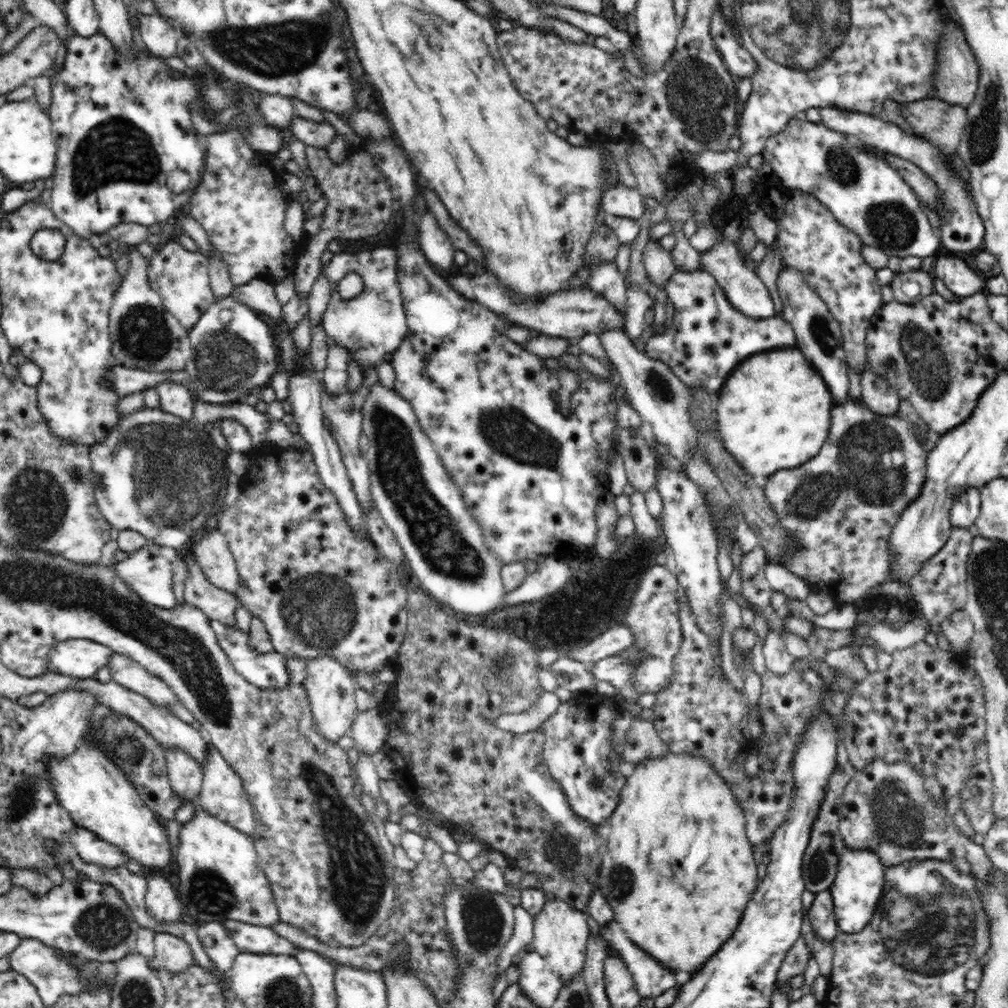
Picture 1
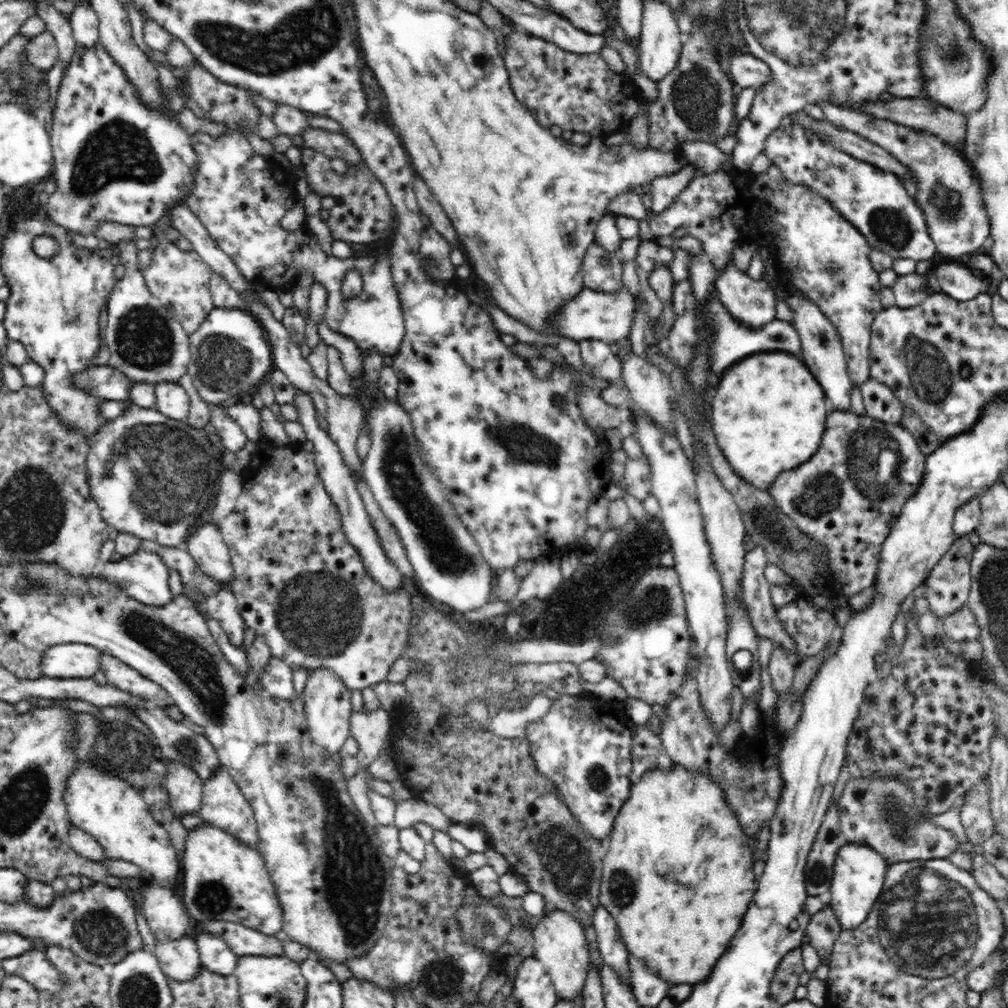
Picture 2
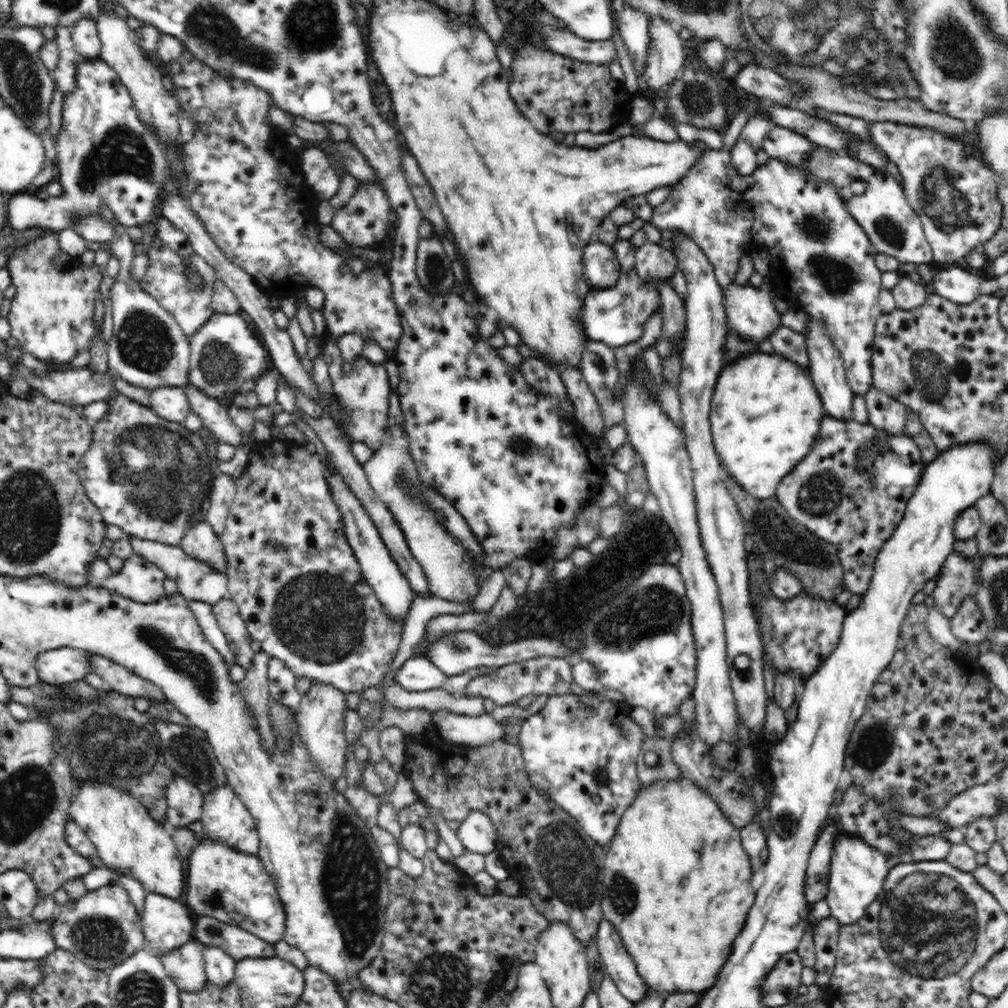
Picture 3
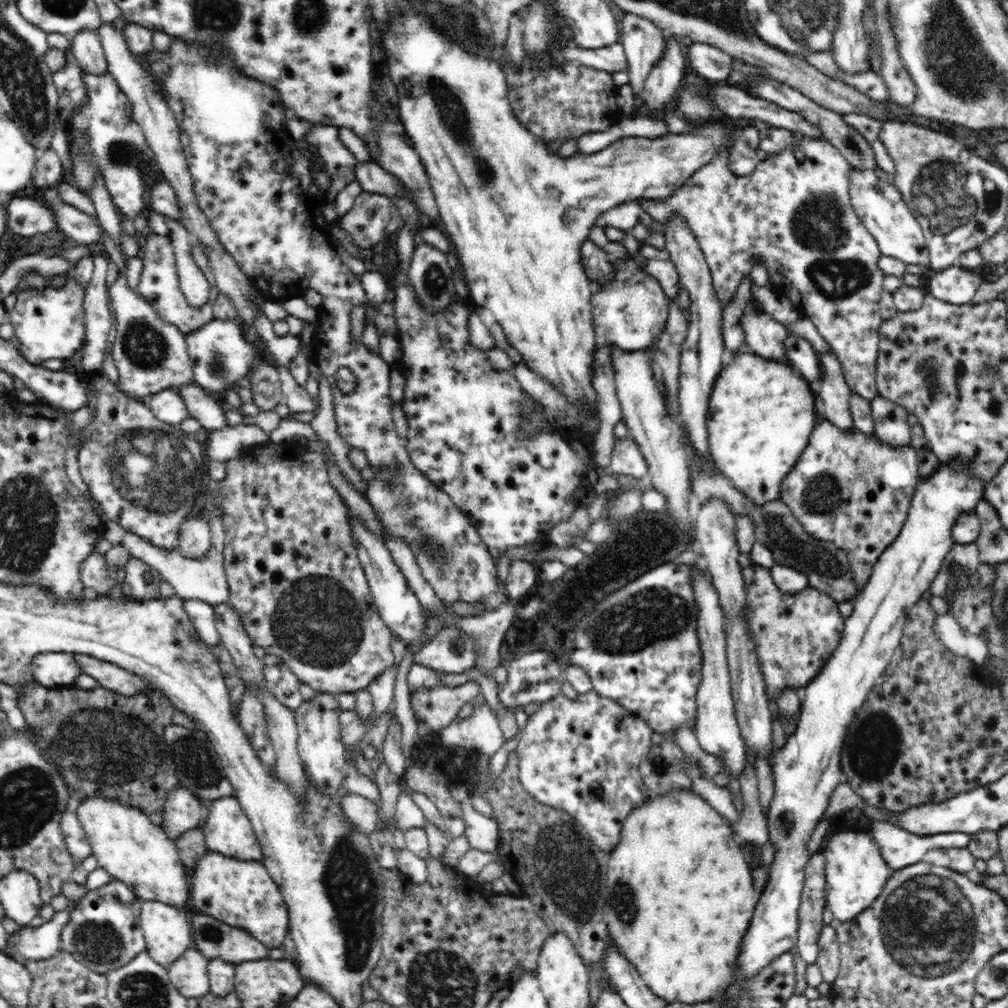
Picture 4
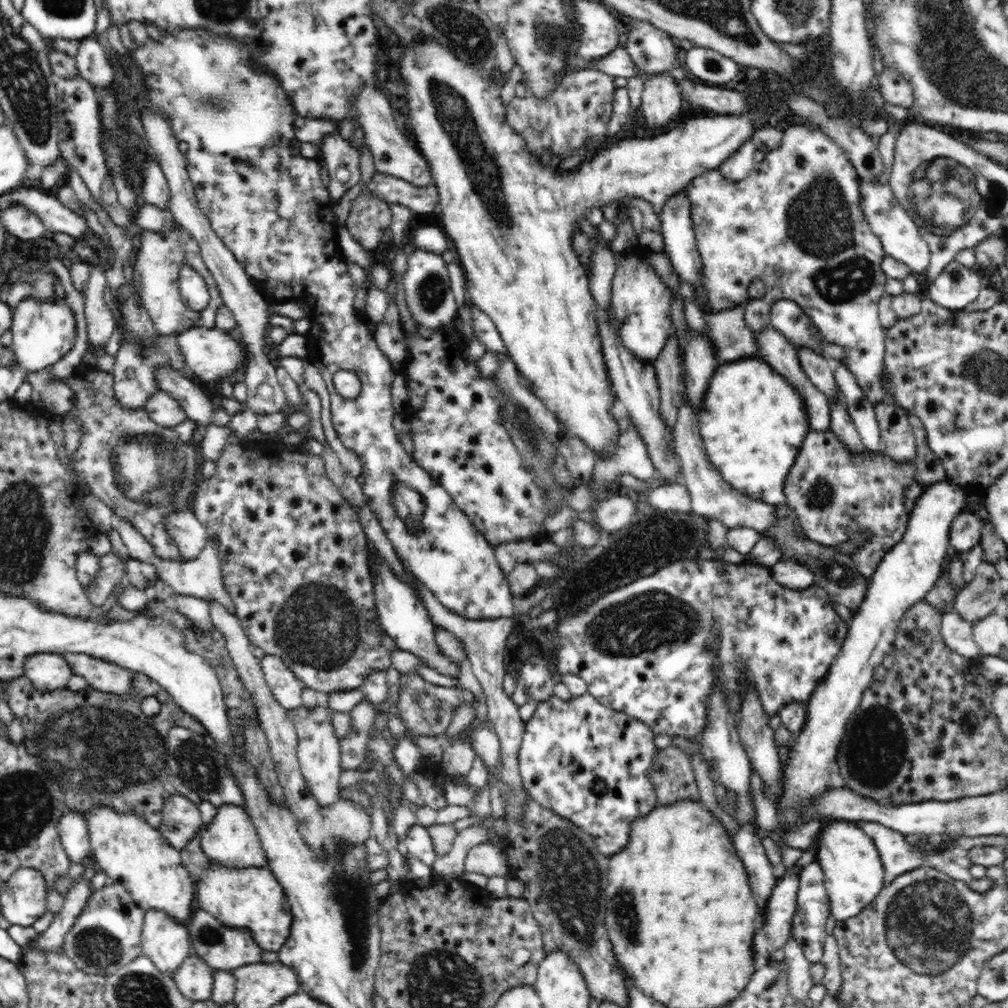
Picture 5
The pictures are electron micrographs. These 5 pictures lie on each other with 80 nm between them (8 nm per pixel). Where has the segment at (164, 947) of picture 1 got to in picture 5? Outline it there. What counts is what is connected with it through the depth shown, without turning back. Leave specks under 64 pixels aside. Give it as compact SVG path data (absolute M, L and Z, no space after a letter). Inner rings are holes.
M195 953L186 956L174 972L174 982L182 994L191 1001L211 998L213 968Z

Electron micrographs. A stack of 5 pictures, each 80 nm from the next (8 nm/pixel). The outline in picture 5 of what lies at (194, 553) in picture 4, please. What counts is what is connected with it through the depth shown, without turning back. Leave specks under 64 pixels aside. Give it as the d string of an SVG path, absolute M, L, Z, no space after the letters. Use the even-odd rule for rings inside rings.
M192 510L166 513L164 522L184 561L196 558L210 538Z

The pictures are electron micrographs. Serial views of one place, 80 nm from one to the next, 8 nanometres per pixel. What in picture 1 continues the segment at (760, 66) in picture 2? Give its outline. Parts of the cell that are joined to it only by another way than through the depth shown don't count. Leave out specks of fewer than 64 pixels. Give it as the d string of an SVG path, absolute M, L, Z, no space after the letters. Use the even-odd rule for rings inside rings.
M718 4L711 18L711 35L717 50L732 76L737 80L752 78L758 68L758 62L737 43L732 29L731 23L728 25Z

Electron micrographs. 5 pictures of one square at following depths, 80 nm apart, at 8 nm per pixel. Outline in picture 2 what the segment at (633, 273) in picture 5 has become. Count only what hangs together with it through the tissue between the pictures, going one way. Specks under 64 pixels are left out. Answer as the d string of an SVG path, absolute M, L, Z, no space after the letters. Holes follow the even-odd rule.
M623 286L614 294L598 292L586 287L570 302L566 302L565 306L555 315L553 328L555 328L556 334L561 334L574 341L591 338L612 345L614 342L630 336L636 312L636 301L633 300L633 295Z

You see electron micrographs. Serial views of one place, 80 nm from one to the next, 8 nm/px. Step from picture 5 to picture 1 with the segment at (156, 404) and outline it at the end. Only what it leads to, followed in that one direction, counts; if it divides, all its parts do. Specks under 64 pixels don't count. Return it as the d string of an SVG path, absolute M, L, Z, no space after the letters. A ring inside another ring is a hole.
M166 381L158 384L155 390L158 393L161 411L186 420L193 418L194 397L187 388L178 383Z

